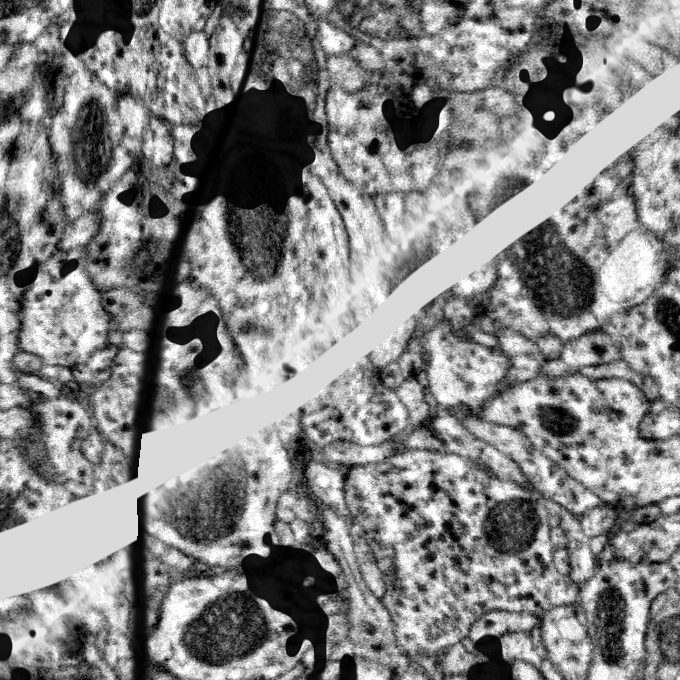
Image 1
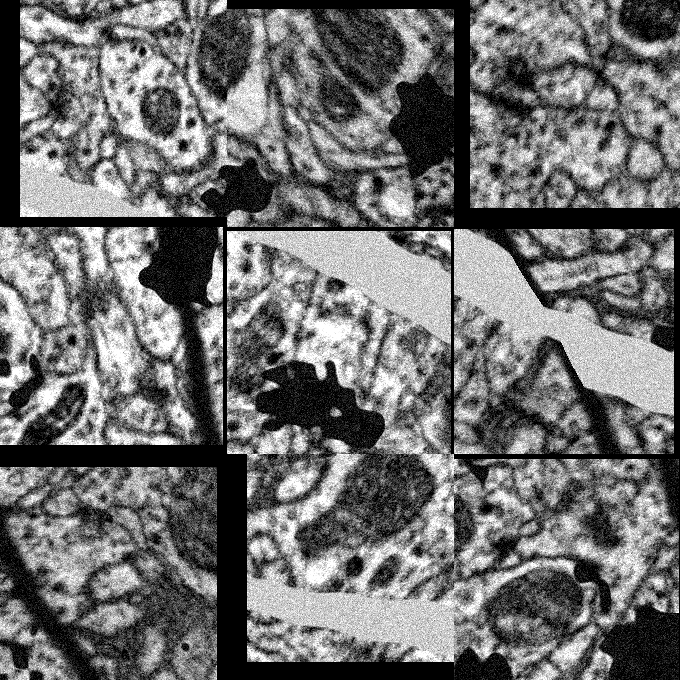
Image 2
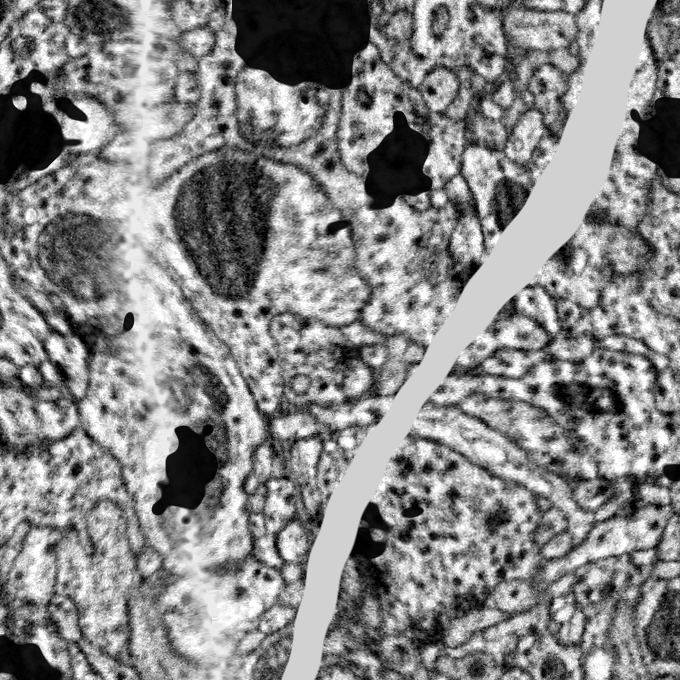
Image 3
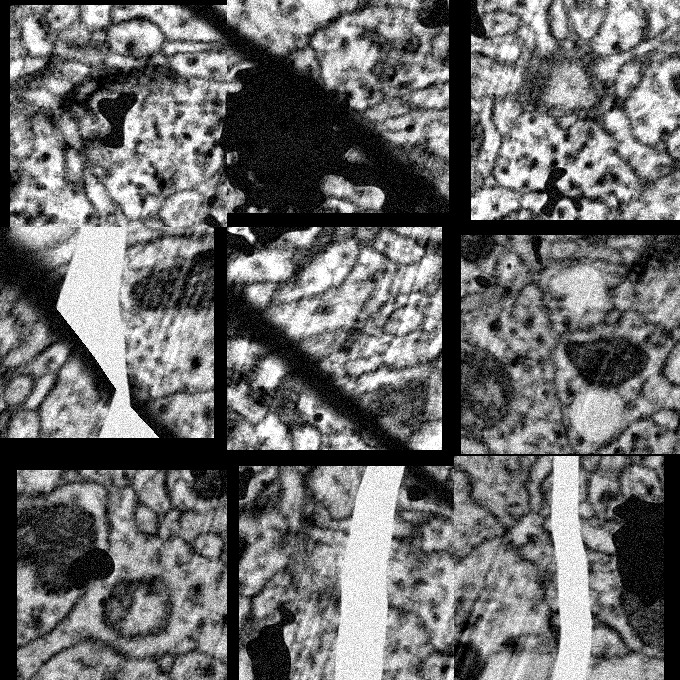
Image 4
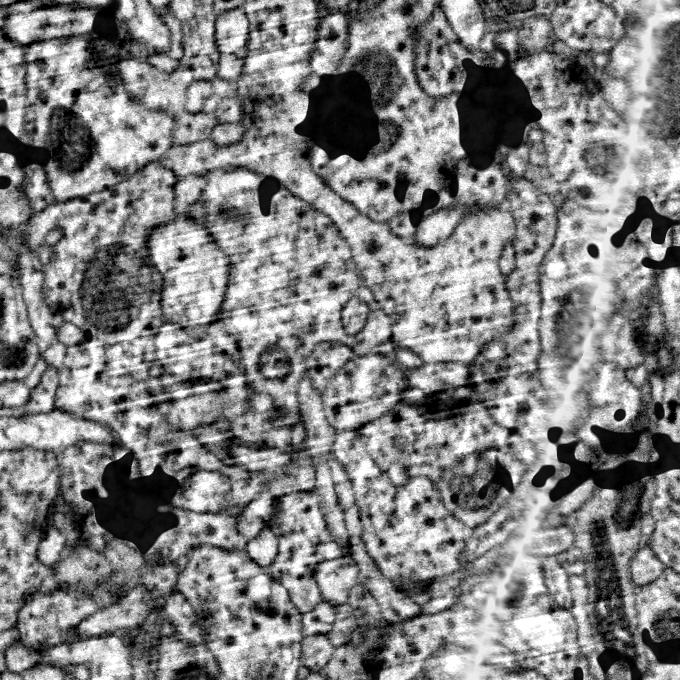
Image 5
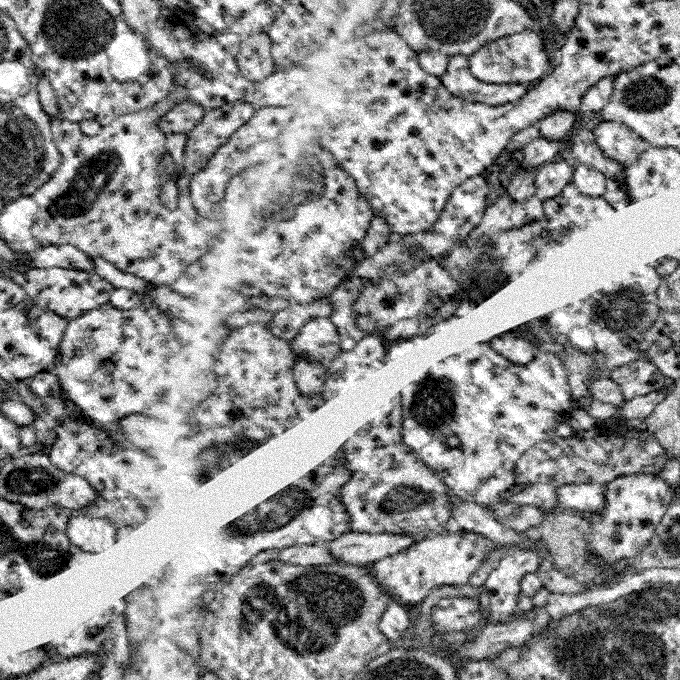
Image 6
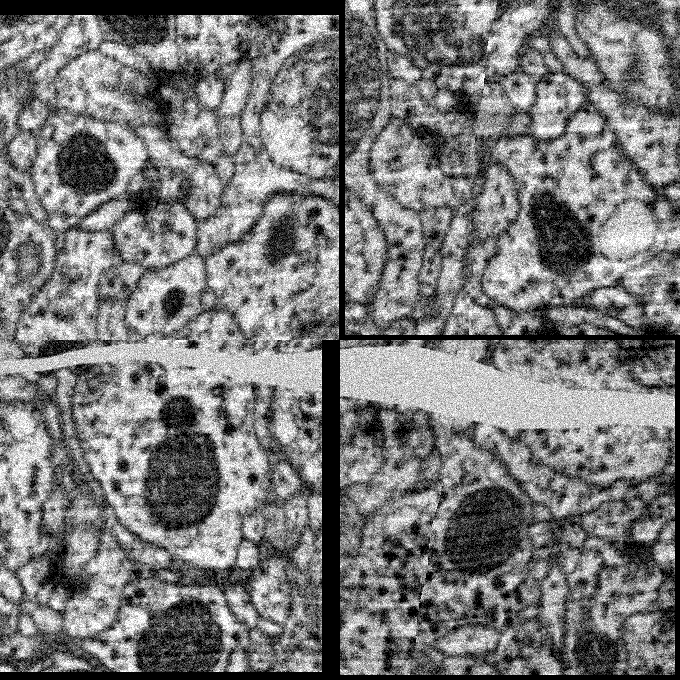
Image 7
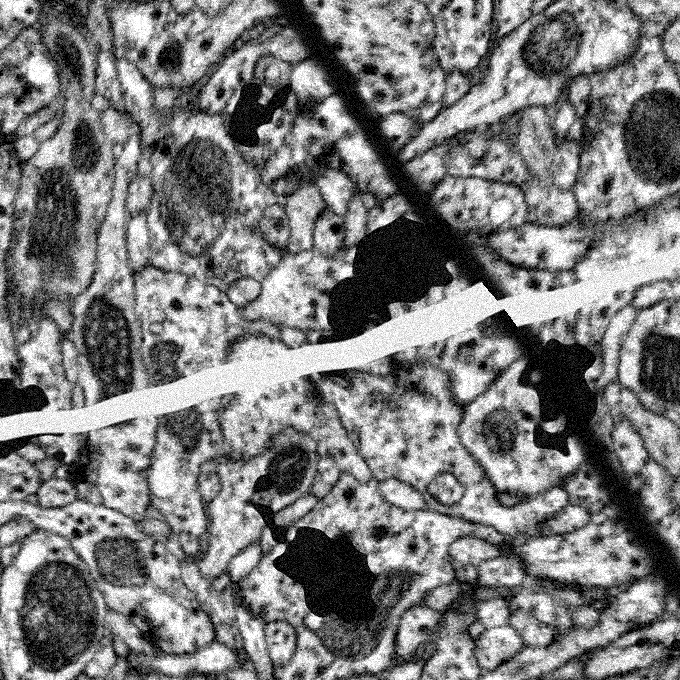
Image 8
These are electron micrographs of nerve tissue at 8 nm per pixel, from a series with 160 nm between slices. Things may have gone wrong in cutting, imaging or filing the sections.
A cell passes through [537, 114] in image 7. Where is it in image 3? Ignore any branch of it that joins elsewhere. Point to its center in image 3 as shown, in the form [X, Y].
[519, 145]

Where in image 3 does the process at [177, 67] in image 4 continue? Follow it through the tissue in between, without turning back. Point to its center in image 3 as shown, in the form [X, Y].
[305, 453]

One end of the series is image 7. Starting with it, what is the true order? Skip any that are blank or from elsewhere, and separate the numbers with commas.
7, 1, 3, 4, 5, 8, 2, 6

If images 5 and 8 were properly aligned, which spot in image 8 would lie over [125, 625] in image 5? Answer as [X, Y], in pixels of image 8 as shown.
[511, 41]

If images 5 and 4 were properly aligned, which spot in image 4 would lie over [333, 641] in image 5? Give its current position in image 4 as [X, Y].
[68, 34]

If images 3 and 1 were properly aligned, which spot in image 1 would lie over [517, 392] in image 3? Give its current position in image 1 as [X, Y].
[505, 416]

